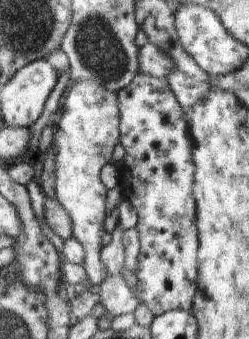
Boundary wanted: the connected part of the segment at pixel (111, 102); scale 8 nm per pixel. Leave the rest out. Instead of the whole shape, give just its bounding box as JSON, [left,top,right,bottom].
[54,80,120,287]

